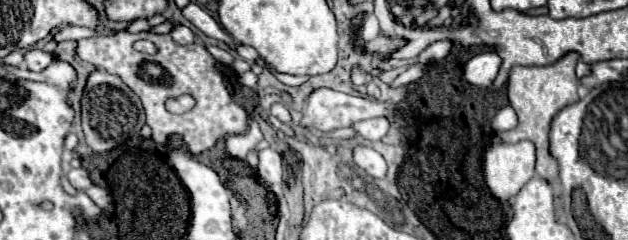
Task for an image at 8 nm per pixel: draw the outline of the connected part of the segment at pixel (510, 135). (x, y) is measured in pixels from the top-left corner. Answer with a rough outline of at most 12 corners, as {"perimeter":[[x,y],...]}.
{"perimeter":[[567,52],[545,68],[509,70],[509,104],[519,124],[503,142],[531,140],[537,174],[557,184],[551,118],[579,100]]}

